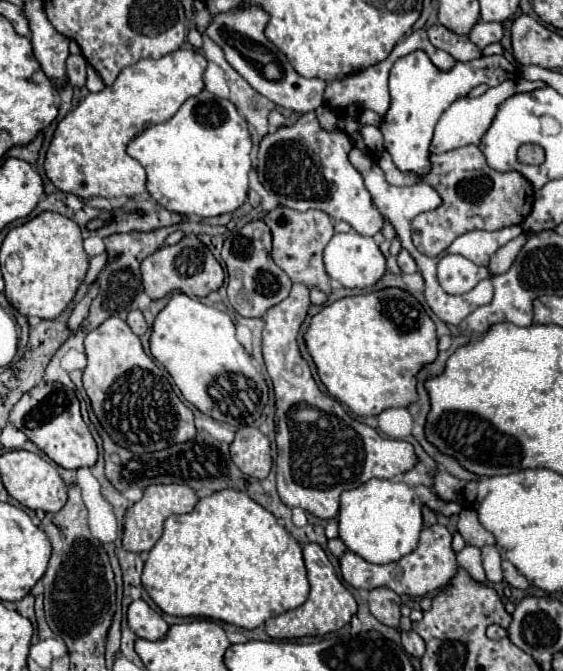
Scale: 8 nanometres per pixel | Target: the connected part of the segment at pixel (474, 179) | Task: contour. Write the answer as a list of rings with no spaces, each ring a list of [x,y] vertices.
[[[463,146],[431,156],[431,174],[423,182],[435,186],[443,204],[433,212],[423,212],[413,220],[413,244],[421,254],[439,256],[451,242],[471,230],[501,230],[523,224],[533,206],[533,186],[519,172],[493,170],[477,146]]]

